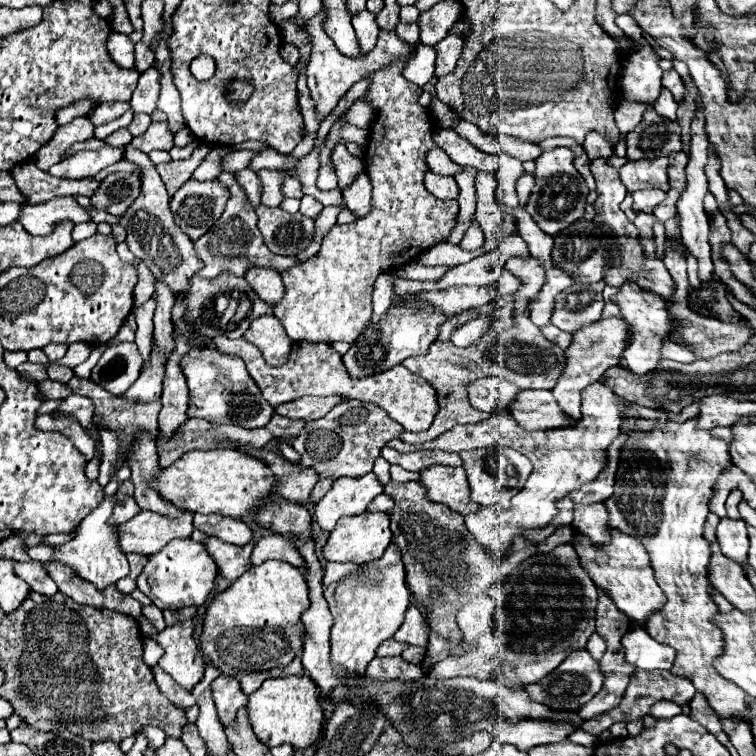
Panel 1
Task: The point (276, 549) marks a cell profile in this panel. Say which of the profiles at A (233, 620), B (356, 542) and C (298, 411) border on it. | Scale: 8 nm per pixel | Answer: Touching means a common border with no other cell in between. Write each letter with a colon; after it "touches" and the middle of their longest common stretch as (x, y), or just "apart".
A: touches (281, 561)
B: apart
C: apart

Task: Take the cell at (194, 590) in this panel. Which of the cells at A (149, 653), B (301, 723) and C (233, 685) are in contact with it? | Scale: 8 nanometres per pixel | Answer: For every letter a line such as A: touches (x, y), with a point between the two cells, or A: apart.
A: apart
B: apart
C: apart

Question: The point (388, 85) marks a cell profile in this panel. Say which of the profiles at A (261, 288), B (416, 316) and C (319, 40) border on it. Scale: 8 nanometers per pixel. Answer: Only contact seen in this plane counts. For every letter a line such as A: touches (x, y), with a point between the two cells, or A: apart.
A: touches (284, 290)
B: touches (360, 333)
C: touches (388, 63)

